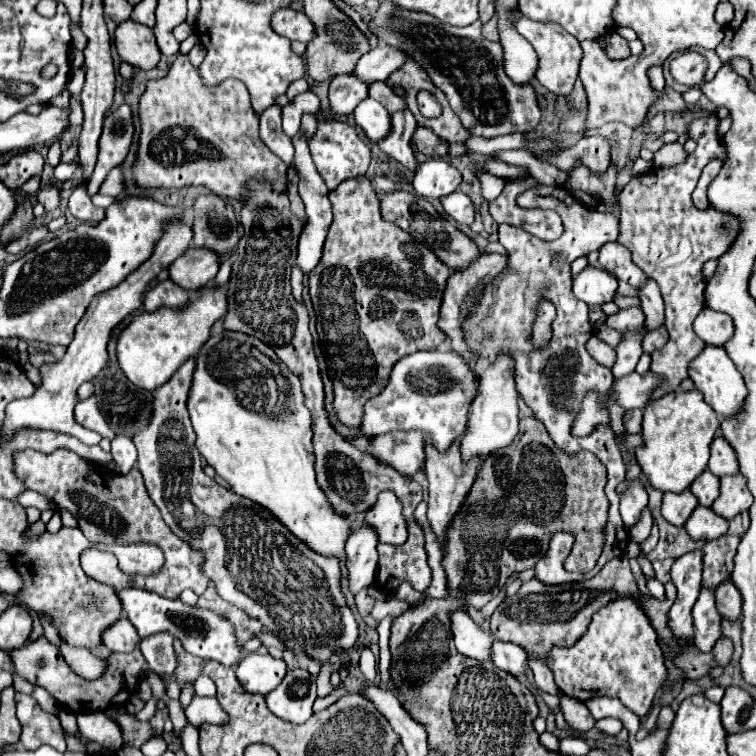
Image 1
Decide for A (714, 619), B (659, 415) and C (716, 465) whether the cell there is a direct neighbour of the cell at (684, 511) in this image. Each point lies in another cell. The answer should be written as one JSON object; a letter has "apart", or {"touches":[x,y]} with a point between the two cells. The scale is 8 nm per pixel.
{"A":"apart","B":{"touches":[676,492]},"C":"apart"}

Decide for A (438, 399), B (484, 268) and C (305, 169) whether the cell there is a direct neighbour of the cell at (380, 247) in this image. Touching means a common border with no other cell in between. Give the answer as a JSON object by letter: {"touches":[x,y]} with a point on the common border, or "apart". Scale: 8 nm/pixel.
{"A":{"touches":[388,379]},"B":{"touches":[440,307]},"C":{"touches":[326,233]}}

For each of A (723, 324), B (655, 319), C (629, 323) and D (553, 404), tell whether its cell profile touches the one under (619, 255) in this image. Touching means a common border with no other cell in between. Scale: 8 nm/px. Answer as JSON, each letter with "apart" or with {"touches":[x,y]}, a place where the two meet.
{"A":"apart","B":{"touches":[644,283]},"C":"apart","D":{"touches":[605,243]}}

